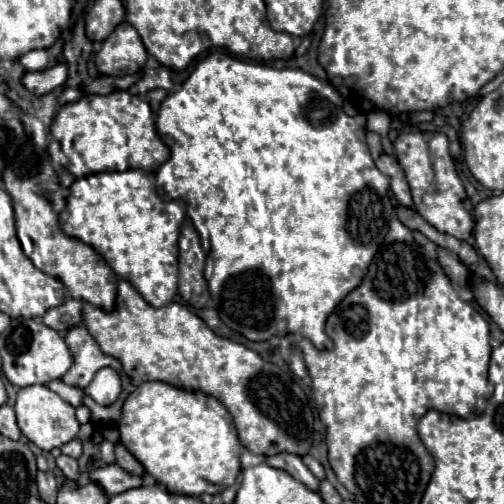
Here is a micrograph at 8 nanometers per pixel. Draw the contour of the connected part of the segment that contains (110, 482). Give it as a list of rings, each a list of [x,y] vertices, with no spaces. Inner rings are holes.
[[[108,464],[102,468],[96,468],[90,478],[94,482],[98,482],[108,494],[120,494],[120,492],[128,492],[128,488],[140,488],[144,484],[142,476],[124,472],[118,464]]]

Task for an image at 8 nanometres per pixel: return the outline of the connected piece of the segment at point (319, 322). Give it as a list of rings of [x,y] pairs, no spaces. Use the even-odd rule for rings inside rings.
[[[212,52],[198,62],[180,90],[164,98],[158,112],[156,130],[160,140],[164,140],[164,144],[170,148],[170,158],[155,173],[156,186],[164,188],[170,198],[186,202],[187,215],[198,231],[201,246],[205,249],[204,278],[222,322],[234,332],[244,334],[248,340],[266,340],[280,332],[300,332],[302,336],[312,340],[318,350],[330,350],[332,340],[324,334],[326,318],[336,308],[336,304],[362,282],[366,268],[380,248],[388,232],[388,222],[392,218],[392,202],[388,200],[390,180],[376,168],[370,156],[364,138],[366,116],[346,116],[342,110],[342,96],[336,92],[336,88],[332,88],[330,82],[322,82],[302,70],[276,70],[266,64],[238,60],[226,52]]]

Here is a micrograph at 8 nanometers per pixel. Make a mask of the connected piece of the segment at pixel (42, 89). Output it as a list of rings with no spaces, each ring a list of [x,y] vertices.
[[[58,62],[52,68],[46,68],[40,72],[26,72],[22,78],[24,86],[36,96],[50,94],[52,90],[64,86],[66,80],[68,80],[68,64],[66,62]]]

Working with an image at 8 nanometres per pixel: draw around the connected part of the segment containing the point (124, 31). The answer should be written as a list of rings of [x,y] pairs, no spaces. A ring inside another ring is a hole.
[[[122,22],[116,26],[112,36],[104,40],[102,50],[96,54],[96,66],[100,74],[106,76],[126,76],[136,74],[144,68],[148,52],[138,36],[138,32]]]

